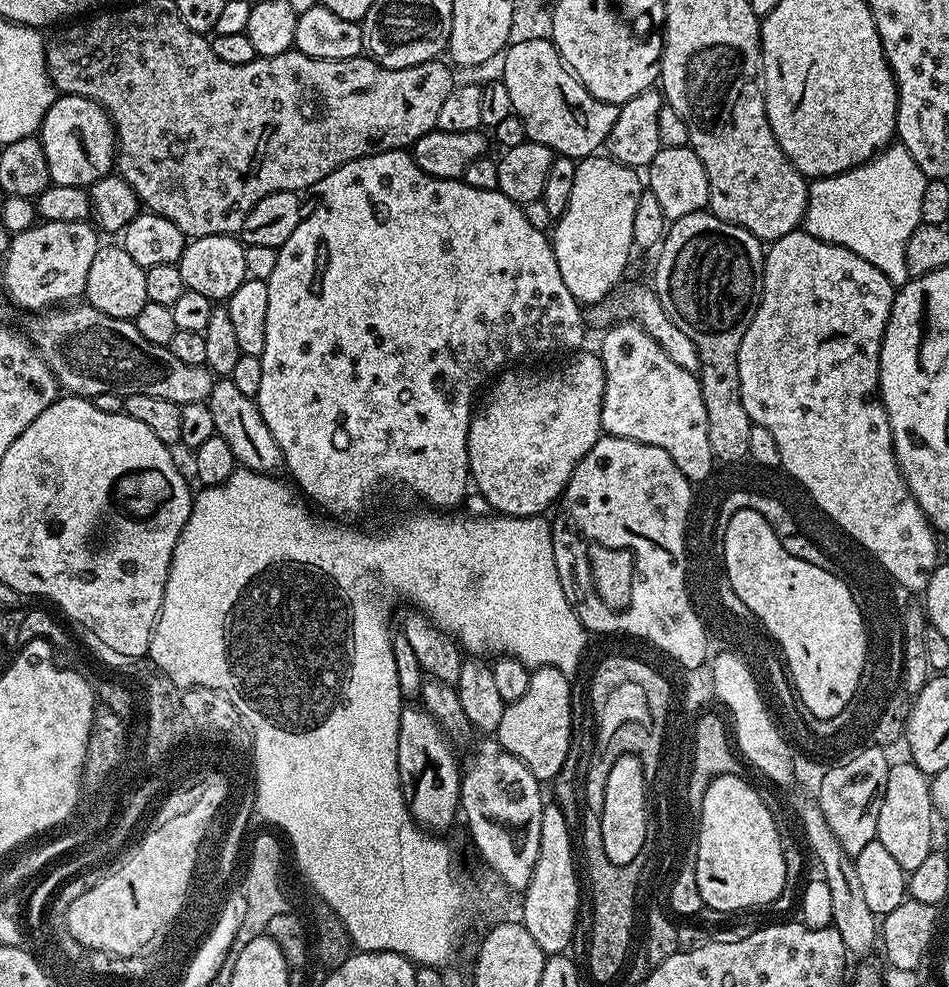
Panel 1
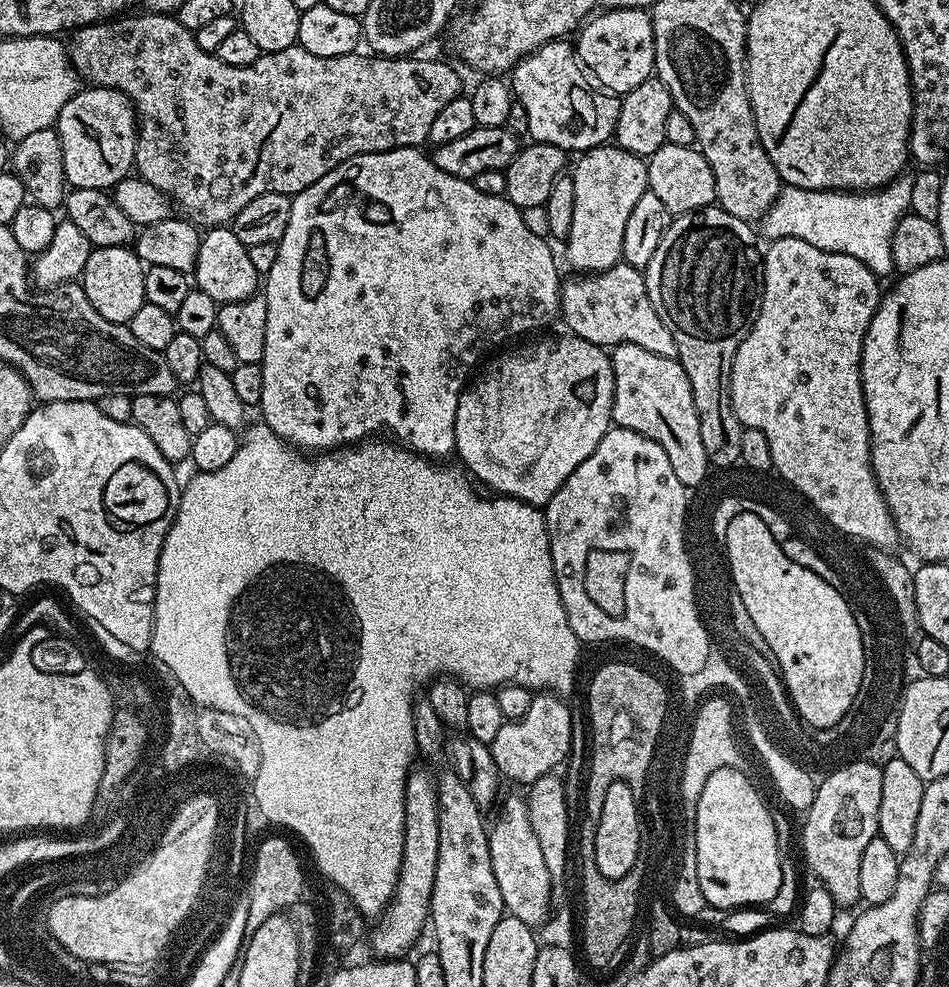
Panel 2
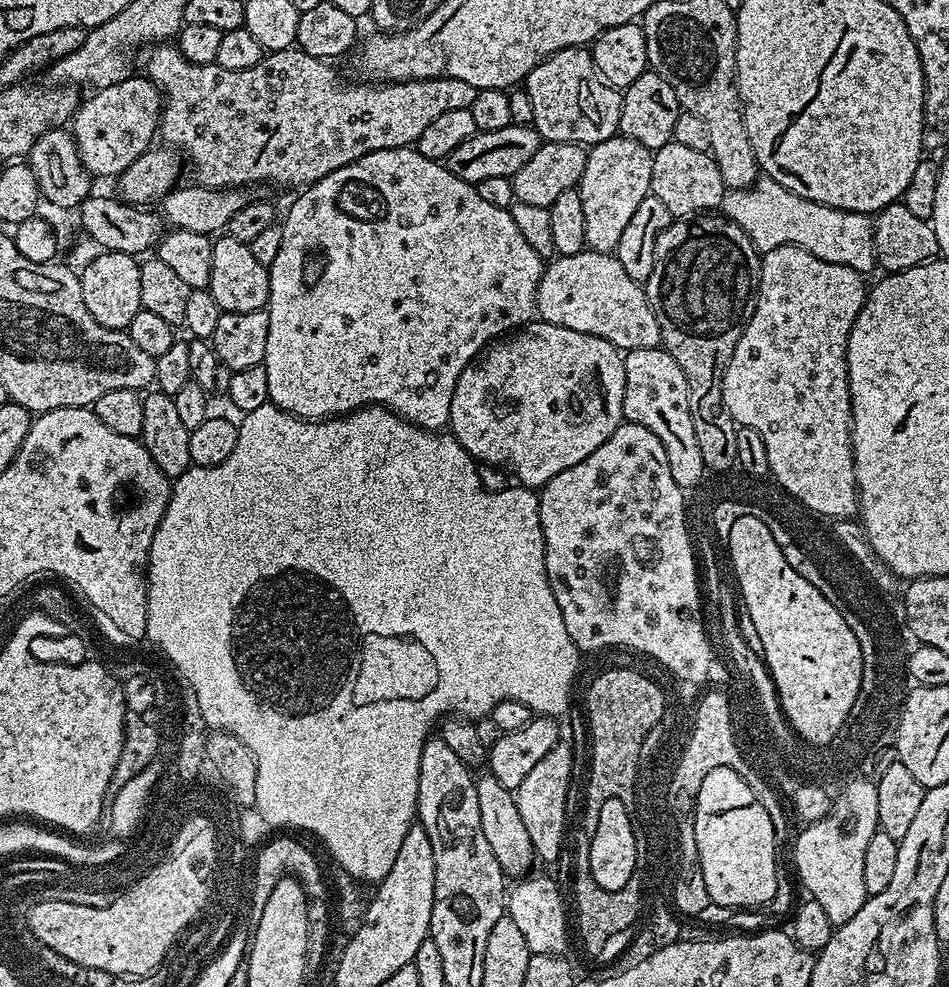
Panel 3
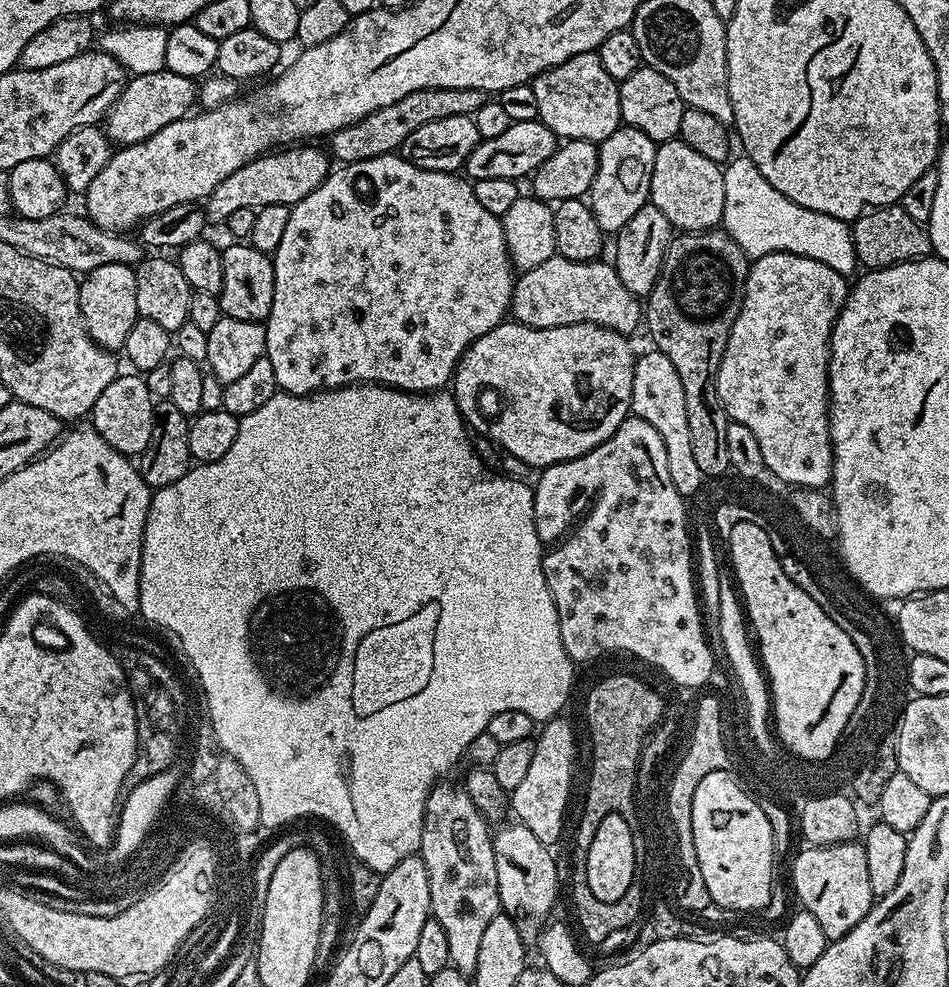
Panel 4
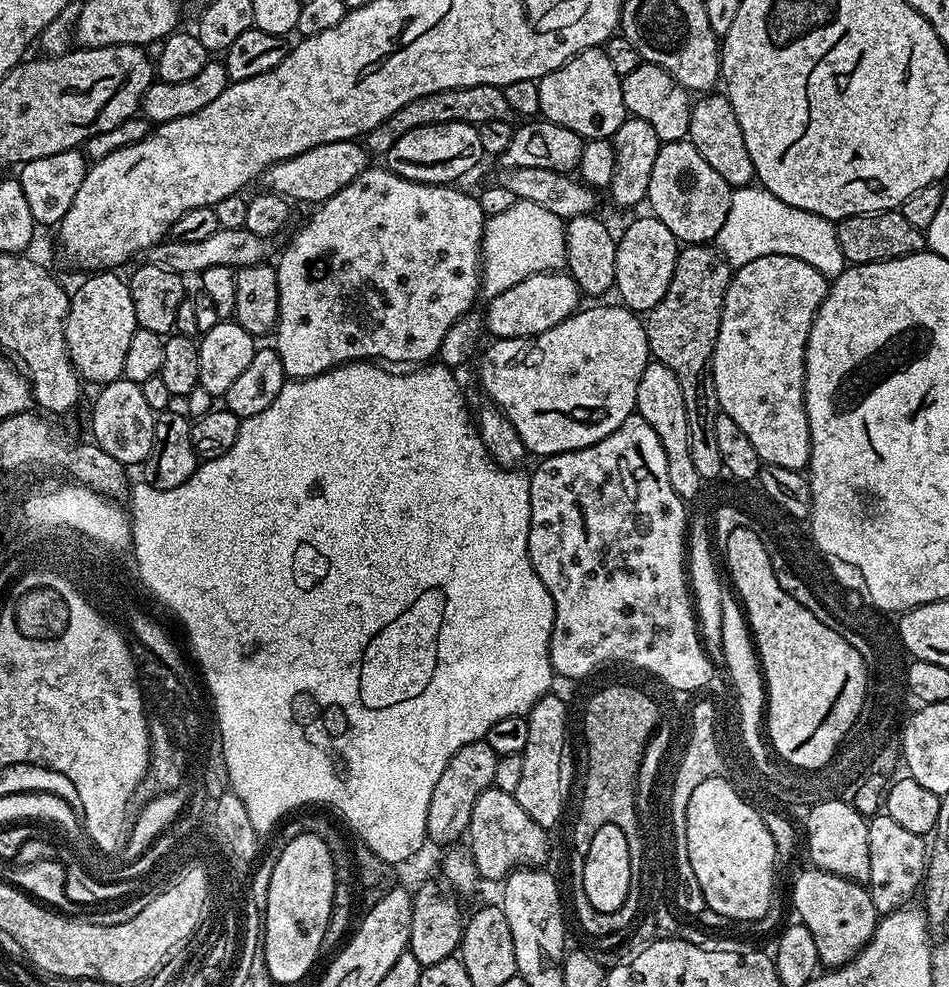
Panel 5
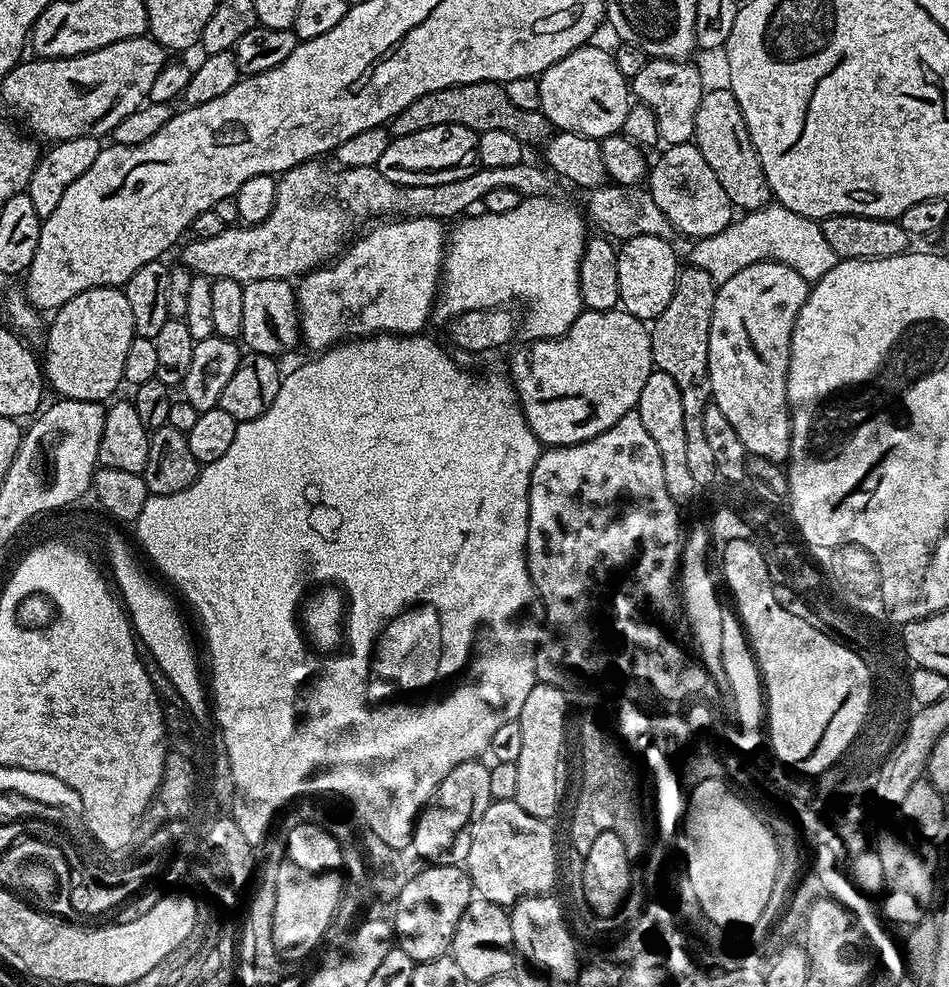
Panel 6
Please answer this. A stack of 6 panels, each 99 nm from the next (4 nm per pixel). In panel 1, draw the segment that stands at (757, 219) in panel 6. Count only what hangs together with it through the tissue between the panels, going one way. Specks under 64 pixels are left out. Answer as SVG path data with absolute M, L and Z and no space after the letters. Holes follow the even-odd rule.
M893 142L883 152L876 153L872 159L859 164L856 168L846 170L837 176L821 176L813 179L808 186L808 205L804 211L803 231L809 232L822 242L830 242L834 246L842 246L858 258L866 258L870 266L878 266L882 274L892 285L907 284L910 277L906 270L906 242L910 234L922 223L922 193L926 190L929 177L910 158L910 150L898 142Z

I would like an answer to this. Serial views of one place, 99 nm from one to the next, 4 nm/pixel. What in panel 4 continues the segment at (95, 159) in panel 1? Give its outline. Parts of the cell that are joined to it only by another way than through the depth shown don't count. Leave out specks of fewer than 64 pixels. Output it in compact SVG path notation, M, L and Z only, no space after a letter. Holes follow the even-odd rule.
M167 70L132 76L125 83L122 94L116 99L114 106L108 111L102 128L107 132L108 139L113 145L137 144L158 134L162 126L170 126L170 122L178 122L183 116L189 115L197 104L198 84L196 80Z

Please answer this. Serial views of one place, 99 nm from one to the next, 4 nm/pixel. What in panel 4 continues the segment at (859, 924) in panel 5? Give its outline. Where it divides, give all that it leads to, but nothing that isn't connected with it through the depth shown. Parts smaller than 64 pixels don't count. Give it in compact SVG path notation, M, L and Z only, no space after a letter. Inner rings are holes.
M843 842L841 844L825 844L828 851L828 892L816 892L816 906L809 910L818 918L818 926L822 926L822 934L826 934L829 942L842 938L872 909L874 897L870 890L870 874L866 870L866 854L863 843Z

